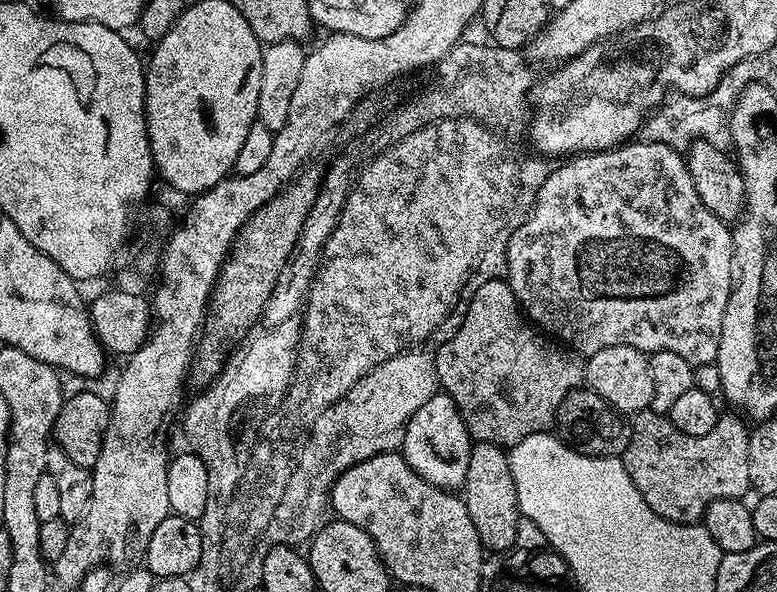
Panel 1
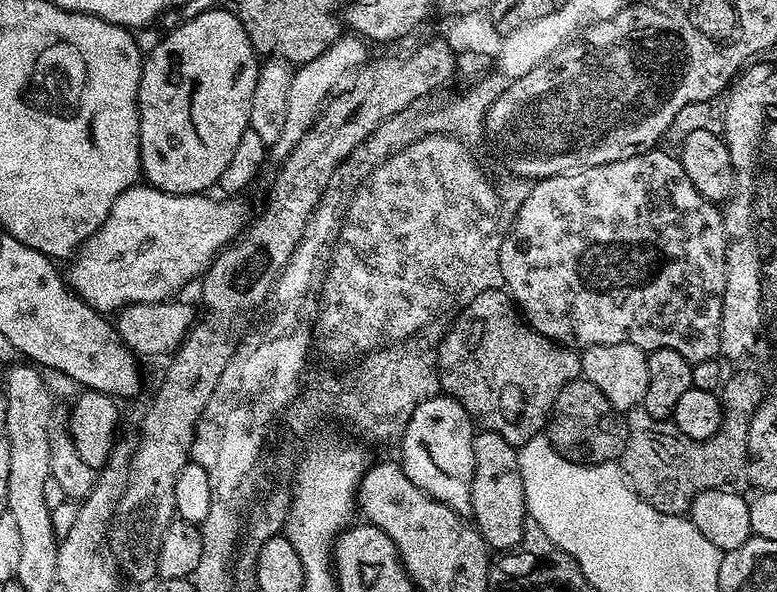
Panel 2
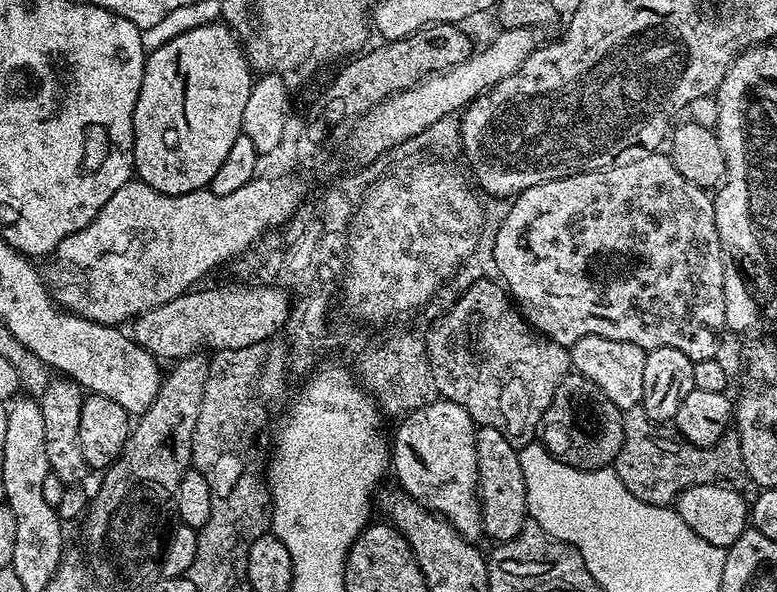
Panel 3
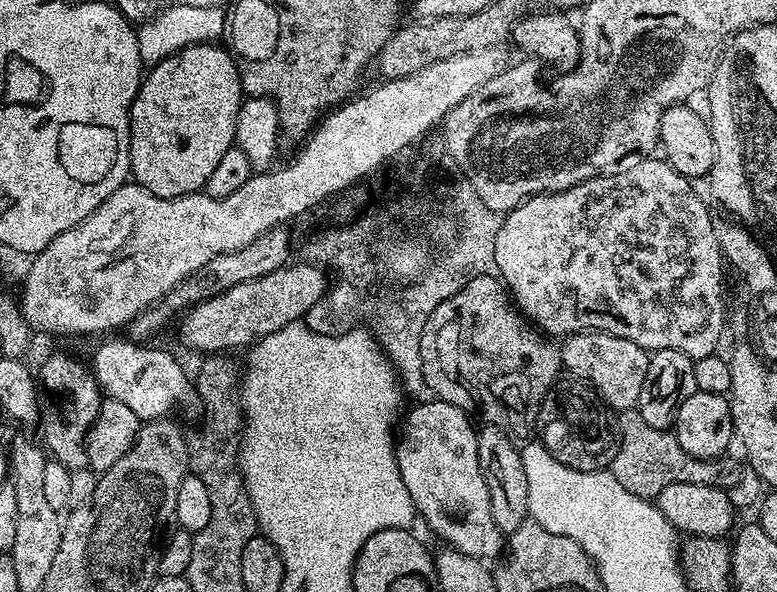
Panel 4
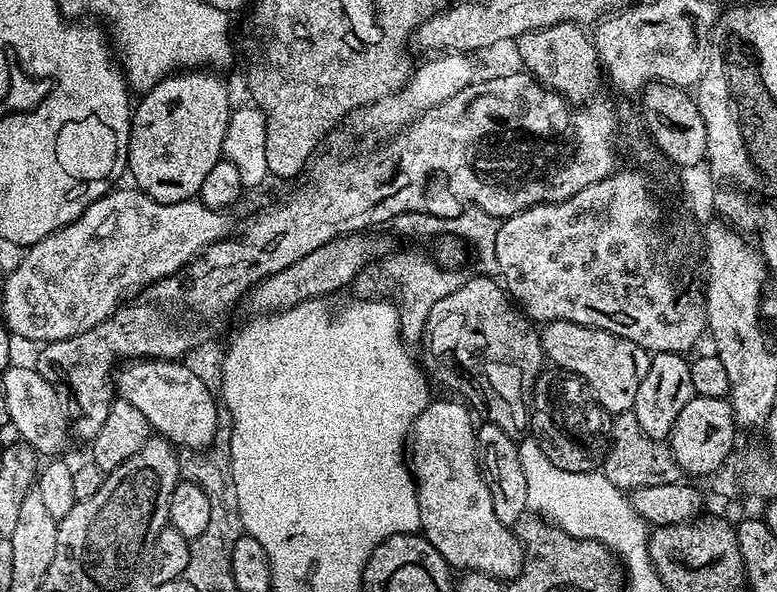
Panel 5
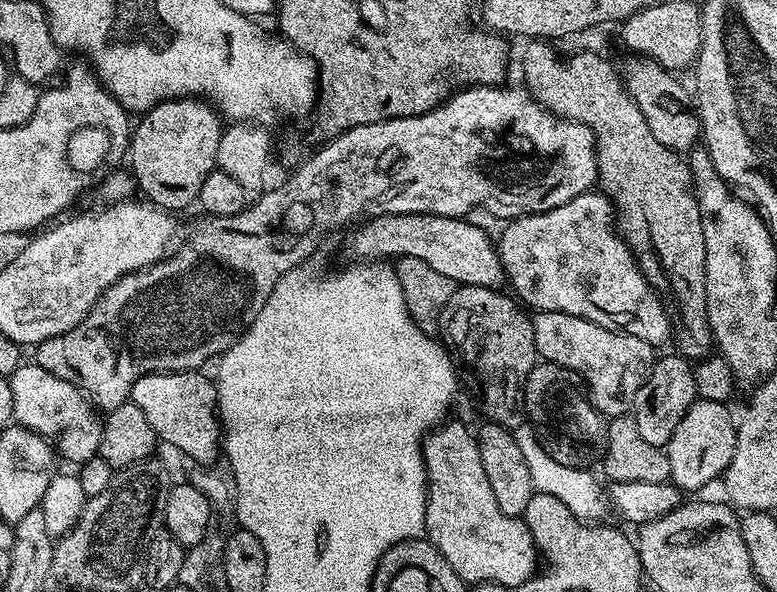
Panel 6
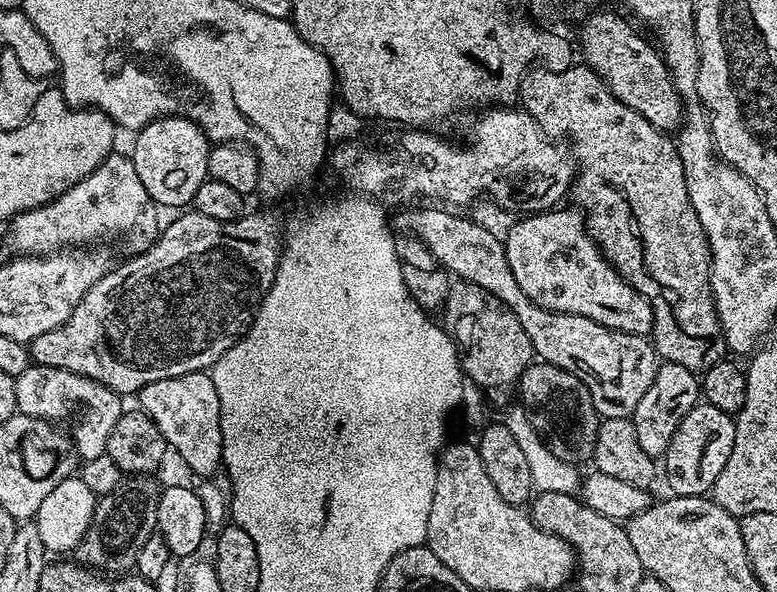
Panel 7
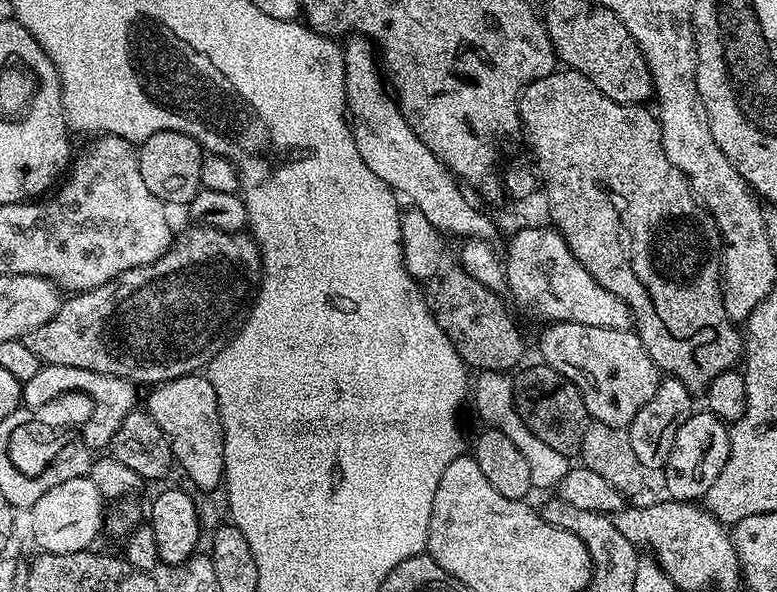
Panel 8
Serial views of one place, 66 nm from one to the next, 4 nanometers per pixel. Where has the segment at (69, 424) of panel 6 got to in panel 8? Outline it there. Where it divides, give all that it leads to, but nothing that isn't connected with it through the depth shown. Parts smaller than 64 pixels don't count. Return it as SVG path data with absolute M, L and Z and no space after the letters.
M44 364L34 374L34 378L23 381L22 400L29 408L37 410L43 409L44 404L51 400L56 400L59 396L64 396L67 392L81 392L84 396L92 399L92 420L83 421L82 440L92 448L102 448L104 450L111 445L112 436L118 430L122 418L130 414L136 407L137 385L121 376L111 376L110 374L98 374L94 370L82 370L78 366L58 366L57 364Z

